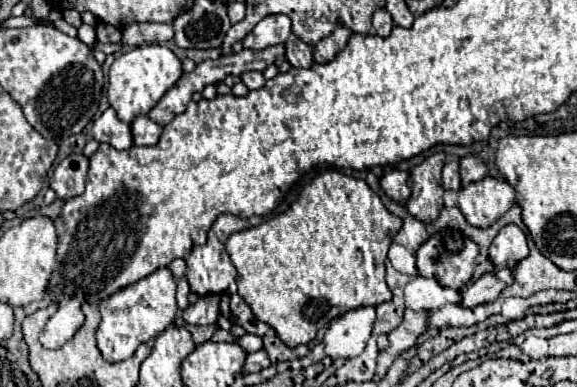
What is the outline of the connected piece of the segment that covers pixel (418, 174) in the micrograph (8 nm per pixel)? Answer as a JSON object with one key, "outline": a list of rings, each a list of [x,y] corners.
{"outline":[[[436,152],[410,172],[412,194],[406,208],[414,218],[422,222],[434,222],[442,208],[444,188],[440,184],[440,172],[444,166],[444,158],[444,152]]]}

